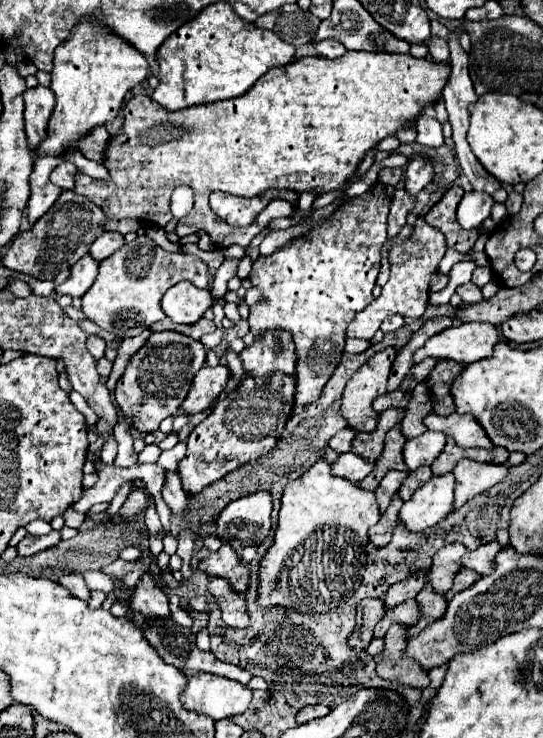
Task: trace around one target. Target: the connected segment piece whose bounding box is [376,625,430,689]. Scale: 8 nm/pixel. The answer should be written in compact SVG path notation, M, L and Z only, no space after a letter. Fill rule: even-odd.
M392 625L384 635L384 649L376 657L376 673L382 679L398 681L402 685L424 689L430 679L428 673L422 673L414 661L410 661L404 653L406 647L406 629L402 625Z

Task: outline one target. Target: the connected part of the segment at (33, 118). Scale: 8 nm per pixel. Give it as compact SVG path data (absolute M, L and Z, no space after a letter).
M34 87L26 89L24 93L24 129L28 149L36 153L40 143L46 139L46 127L50 119L50 111L54 109L54 93L48 87Z

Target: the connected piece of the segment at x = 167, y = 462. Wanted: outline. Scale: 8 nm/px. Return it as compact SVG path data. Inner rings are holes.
M178 443L174 449L164 451L164 453L160 455L158 463L160 463L166 471L176 471L176 467L178 467L180 459L184 457L184 453L186 453L186 443Z

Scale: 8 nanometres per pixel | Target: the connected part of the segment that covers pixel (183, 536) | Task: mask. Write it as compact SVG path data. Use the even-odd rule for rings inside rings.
M184 527L182 533L180 533L180 537L178 537L178 553L176 553L176 555L182 559L182 569L180 569L180 571L182 571L184 577L192 575L192 571L190 571L190 561L192 561L194 549L196 549L194 539L196 539L196 535L192 533L192 527Z

